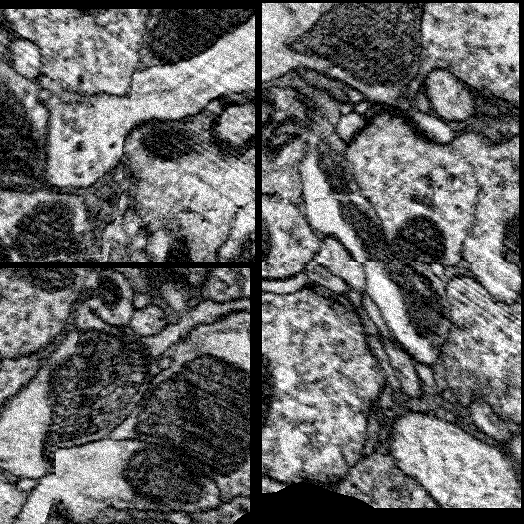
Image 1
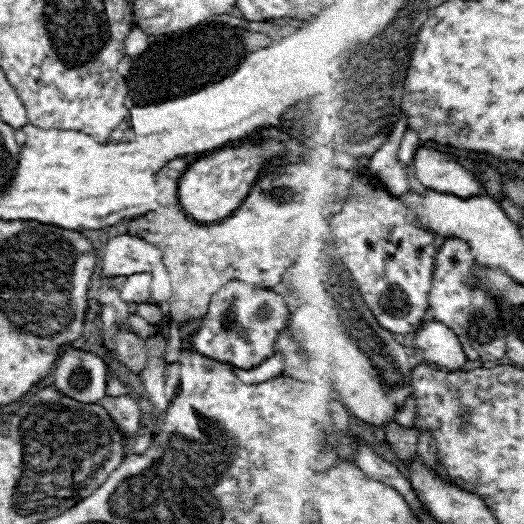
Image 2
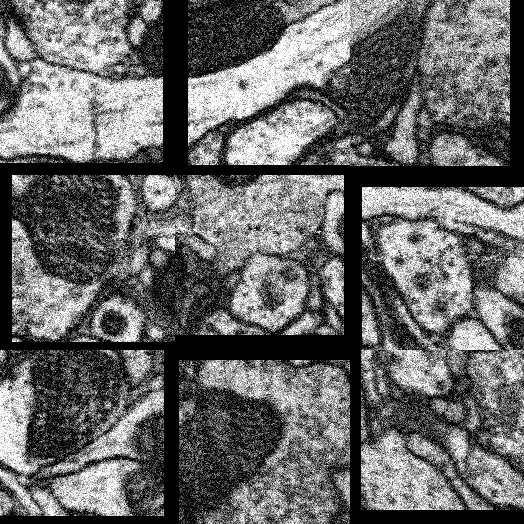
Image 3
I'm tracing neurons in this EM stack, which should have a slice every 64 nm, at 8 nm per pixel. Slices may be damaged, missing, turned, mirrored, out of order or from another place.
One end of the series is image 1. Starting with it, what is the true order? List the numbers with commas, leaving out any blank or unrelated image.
1, 2, 3

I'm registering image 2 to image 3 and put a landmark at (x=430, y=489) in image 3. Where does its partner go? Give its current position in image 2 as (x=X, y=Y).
(x=384, y=510)

